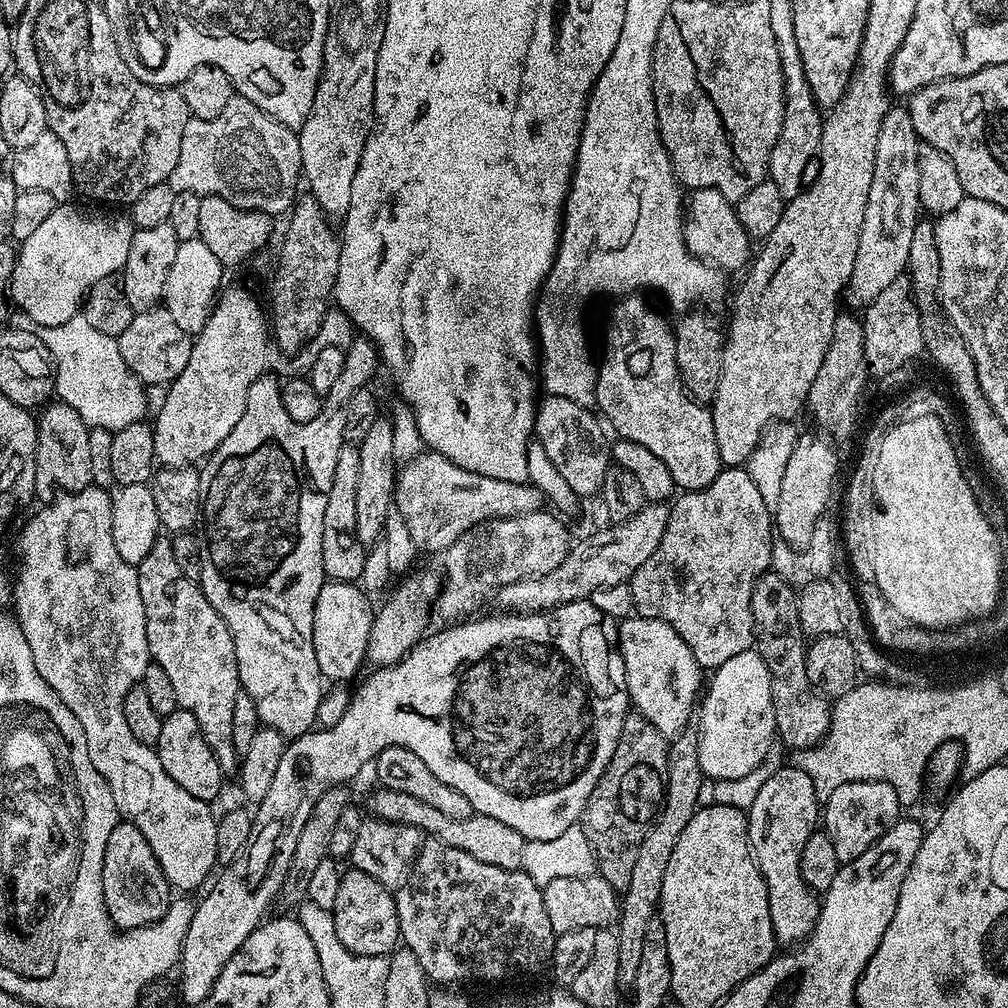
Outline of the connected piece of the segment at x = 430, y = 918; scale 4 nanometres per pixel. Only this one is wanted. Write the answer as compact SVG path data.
M425 839L420 845L420 852L416 855L416 861L412 863L408 879L395 889L396 909L398 910L398 922L400 923L400 940L422 962L422 970L425 977L436 986L464 986L471 980L500 980L508 972L511 964L516 964L520 972L532 972L549 963L552 959L554 942L558 933L550 926L550 917L546 914L546 904L541 885L534 882L522 870L502 870L498 866L490 866L486 862L478 862L478 858L470 858L466 850L458 850L454 846L446 846L440 840Z

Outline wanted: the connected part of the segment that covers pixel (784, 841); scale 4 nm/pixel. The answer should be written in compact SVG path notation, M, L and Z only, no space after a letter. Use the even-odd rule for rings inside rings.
M783 766L778 769L763 783L758 798L755 798L754 804L747 809L746 815L748 818L748 845L752 847L752 857L755 858L762 878L766 882L770 902L770 922L774 926L777 945L799 946L812 935L822 907L817 893L808 888L806 882L802 882L802 870L800 869L802 846L806 846L806 838L810 838L810 834L817 831L818 821L822 816L822 804L816 798L814 782L810 782L810 774L803 772L799 766L792 766L792 768Z

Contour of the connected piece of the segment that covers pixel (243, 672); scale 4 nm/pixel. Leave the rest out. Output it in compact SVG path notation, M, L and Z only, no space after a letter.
M367 338L354 339L345 351L342 375L339 376L338 382L334 382L334 390L330 390L330 394L323 397L324 405L318 418L314 418L314 422L309 424L294 422L294 418L290 418L290 414L286 414L286 406L282 406L281 381L279 379L275 380L271 374L260 376L250 386L250 394L246 394L246 410L242 410L242 418L238 418L238 426L234 426L234 430L230 430L230 434L226 434L223 442L214 449L211 456L207 457L200 472L204 536L202 532L200 546L202 574L198 583L204 592L204 597L210 602L210 606L214 606L214 610L218 610L222 622L226 622L226 626L234 638L234 654L238 658L240 687L254 702L261 725L265 728L273 728L285 738L306 736L317 727L318 702L326 691L318 670L318 658L314 658L314 606L318 602L318 594L322 590L322 586L326 583L324 567L322 566L322 518L326 518L326 498L330 494L330 482L334 482L334 466L338 463L338 450L346 443L350 398L358 389L373 383L371 380L372 375L376 372L376 364L378 368L378 353L372 341Z

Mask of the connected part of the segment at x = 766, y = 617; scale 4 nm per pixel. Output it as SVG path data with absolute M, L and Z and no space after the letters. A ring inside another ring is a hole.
M777 572L763 573L752 591L755 651L759 652L770 674L770 690L774 702L776 736L788 750L815 748L823 740L832 721L832 710L825 697L814 694L810 678L806 678L806 637L799 620L797 589Z

